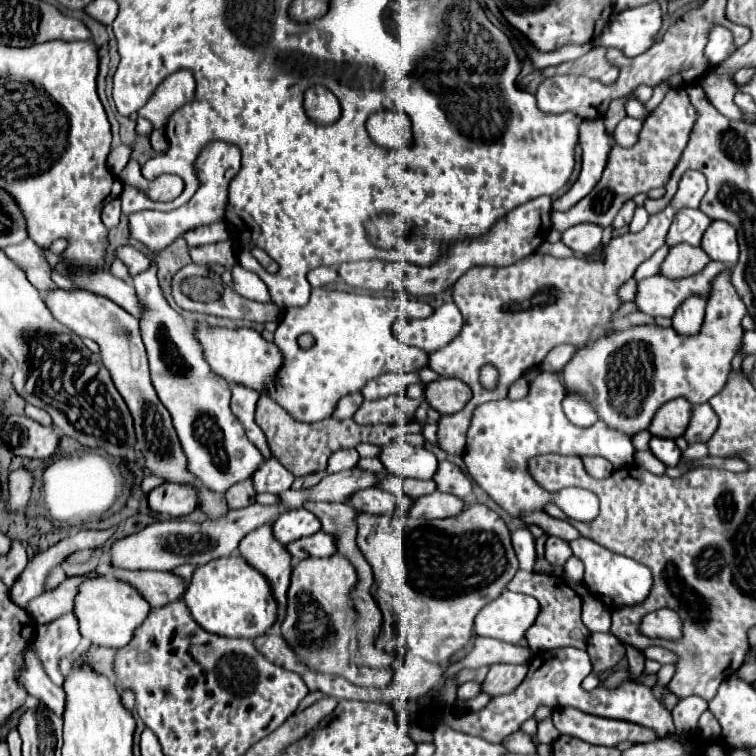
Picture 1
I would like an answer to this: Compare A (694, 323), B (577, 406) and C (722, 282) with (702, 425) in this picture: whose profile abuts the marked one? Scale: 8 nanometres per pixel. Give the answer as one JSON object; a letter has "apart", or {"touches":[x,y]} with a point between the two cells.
{"A":"apart","B":"apart","C":{"touches":[700,403]}}

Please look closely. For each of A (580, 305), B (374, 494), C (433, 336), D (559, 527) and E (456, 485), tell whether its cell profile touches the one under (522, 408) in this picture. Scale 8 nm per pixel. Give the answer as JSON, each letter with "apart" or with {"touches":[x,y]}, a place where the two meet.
{"A":{"touches":[472,417]},"B":"apart","C":"apart","D":{"touches":[530,511]},"E":{"touches":[468,475]}}

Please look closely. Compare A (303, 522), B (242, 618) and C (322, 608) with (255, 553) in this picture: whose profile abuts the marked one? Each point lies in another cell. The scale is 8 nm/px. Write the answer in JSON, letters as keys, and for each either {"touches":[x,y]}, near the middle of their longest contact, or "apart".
{"A":{"touches":[275,536]},"B":{"touches":[266,578]},"C":{"touches":[286,596]}}

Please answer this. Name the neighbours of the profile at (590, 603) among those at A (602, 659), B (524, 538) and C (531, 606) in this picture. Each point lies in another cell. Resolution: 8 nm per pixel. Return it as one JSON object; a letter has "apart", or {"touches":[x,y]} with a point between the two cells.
{"A":{"touches":[600,631]},"B":"apart","C":"apart"}

